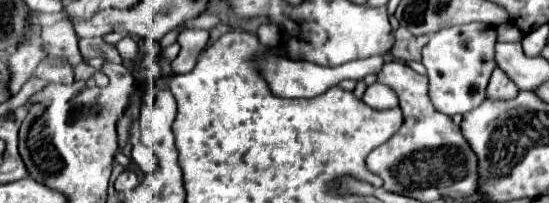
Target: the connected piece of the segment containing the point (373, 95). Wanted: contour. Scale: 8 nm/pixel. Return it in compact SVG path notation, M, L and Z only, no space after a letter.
M376 82L376 84L366 88L364 102L374 110L388 110L388 108L398 106L398 96L390 86L384 86L384 84Z

